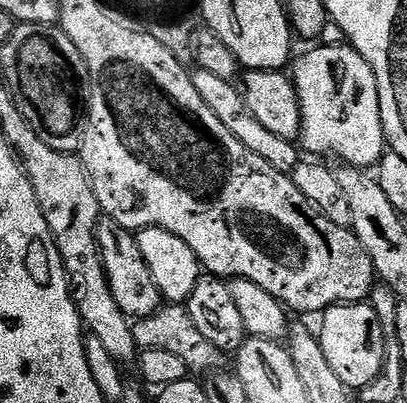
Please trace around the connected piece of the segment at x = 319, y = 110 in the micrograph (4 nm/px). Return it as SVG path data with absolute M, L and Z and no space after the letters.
M317 46L309 50L301 59L291 66L291 77L297 88L297 99L301 102L301 137L300 145L310 150L310 155L338 154L340 161L346 166L358 168L373 168L380 162L382 154L386 153L387 143L385 129L381 123L381 105L379 104L379 88L377 77L363 60L363 56L352 46Z

